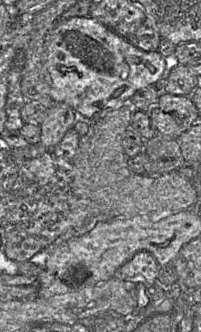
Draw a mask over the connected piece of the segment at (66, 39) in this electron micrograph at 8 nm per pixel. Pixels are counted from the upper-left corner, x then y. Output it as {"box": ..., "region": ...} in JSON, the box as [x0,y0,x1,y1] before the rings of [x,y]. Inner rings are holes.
{"box":[47,16,165,118],"region":[[[90,16],[60,20],[48,35],[47,70],[50,77],[50,98],[55,103],[68,104],[86,118],[128,104],[138,90],[155,85],[165,67],[165,56],[158,51],[147,52],[137,48]]]}

